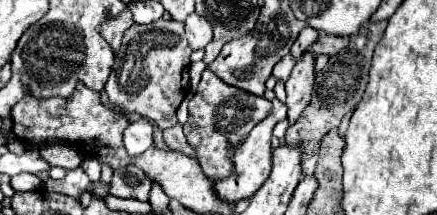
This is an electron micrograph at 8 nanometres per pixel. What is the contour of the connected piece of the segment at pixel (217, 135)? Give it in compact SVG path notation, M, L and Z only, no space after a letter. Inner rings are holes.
M209 69L203 71L197 93L189 101L189 121L183 125L183 131L187 143L197 151L197 161L209 179L225 179L233 173L233 151L243 143L245 135L249 135L249 131L269 113L269 107L271 103L265 97L255 97L247 91L229 87Z

